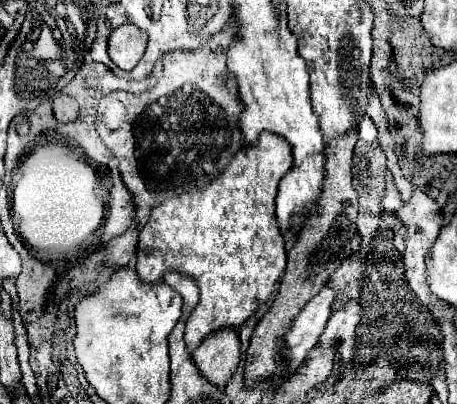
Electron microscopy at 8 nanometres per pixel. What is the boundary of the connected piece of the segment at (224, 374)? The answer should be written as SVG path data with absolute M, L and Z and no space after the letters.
M221 328L211 336L201 340L199 348L193 352L193 360L201 374L223 388L227 380L235 374L241 356L241 344L235 328Z

